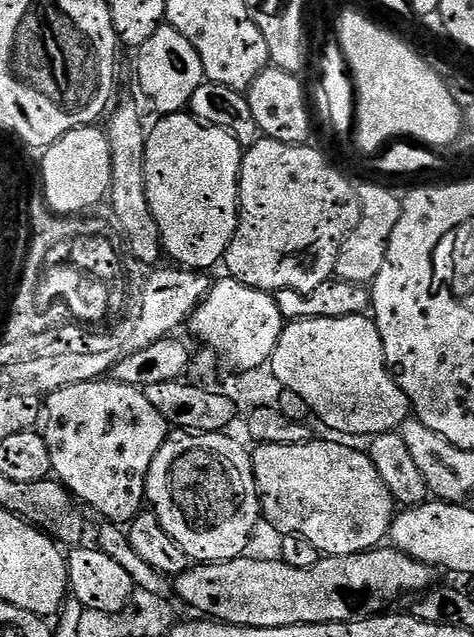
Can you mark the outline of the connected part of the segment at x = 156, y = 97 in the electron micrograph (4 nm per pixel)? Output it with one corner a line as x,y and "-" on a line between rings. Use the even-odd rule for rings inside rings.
162,26
143,42
141,48
136,49
137,56
137,84
141,92
158,108
158,113
172,114
188,109
195,90
206,82
203,62
199,62
199,54
179,30

